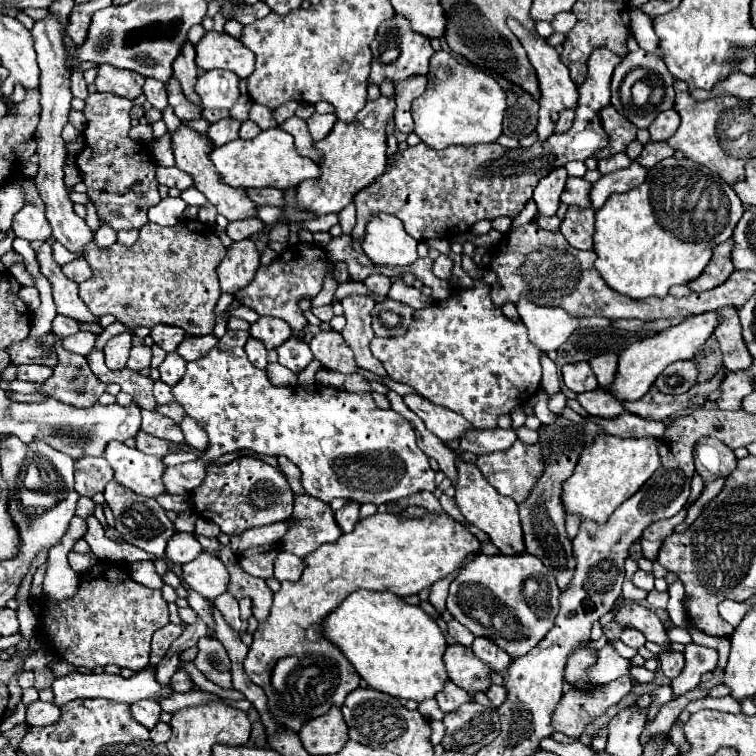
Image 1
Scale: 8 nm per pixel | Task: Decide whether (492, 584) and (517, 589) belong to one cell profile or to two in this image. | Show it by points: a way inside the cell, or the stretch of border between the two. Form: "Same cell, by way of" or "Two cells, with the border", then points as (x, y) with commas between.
Same cell, by way of (501, 595)

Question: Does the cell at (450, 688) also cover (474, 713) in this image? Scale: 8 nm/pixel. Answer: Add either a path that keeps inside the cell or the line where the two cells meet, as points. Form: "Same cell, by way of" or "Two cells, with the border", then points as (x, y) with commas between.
Two cells, with the border (446, 715), (449, 712), (454, 712), (455, 710), (457, 710), (459, 706), (462, 706), (463, 704), (473, 701)

